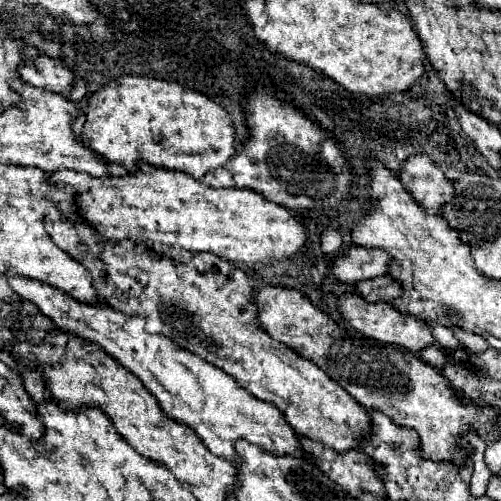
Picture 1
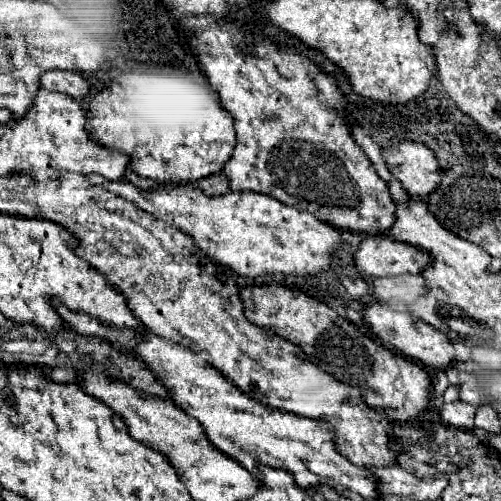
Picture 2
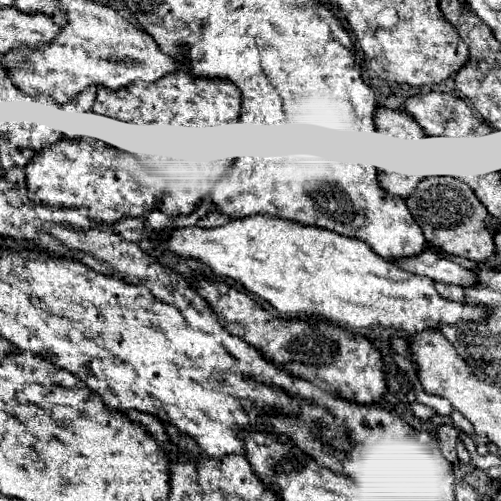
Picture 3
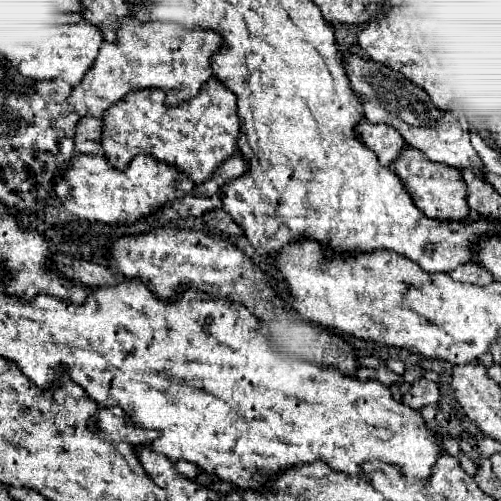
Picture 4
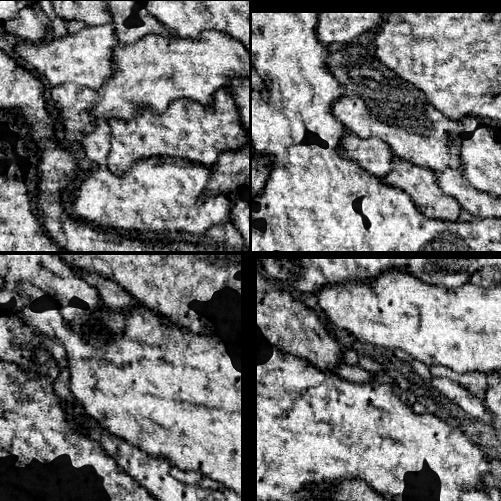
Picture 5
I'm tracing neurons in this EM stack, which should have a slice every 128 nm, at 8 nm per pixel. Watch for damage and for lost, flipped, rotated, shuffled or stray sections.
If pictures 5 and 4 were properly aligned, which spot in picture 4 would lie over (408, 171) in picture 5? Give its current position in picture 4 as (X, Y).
(407, 159)

